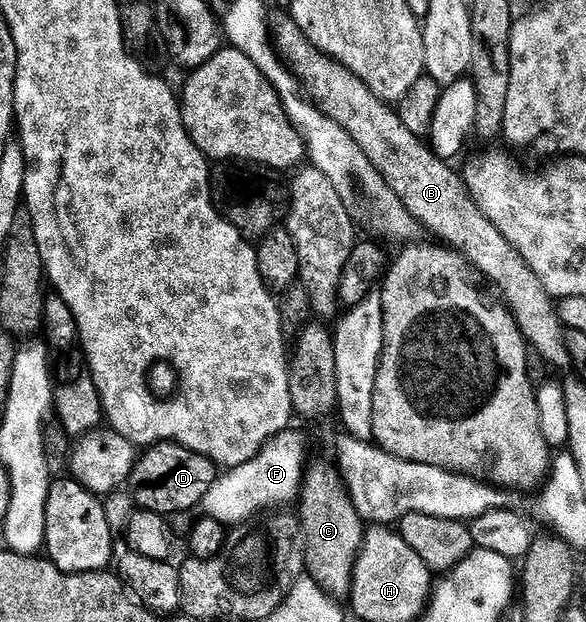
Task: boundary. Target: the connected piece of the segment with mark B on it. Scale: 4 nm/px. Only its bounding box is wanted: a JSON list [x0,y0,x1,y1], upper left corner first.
[272,17,563,351]

